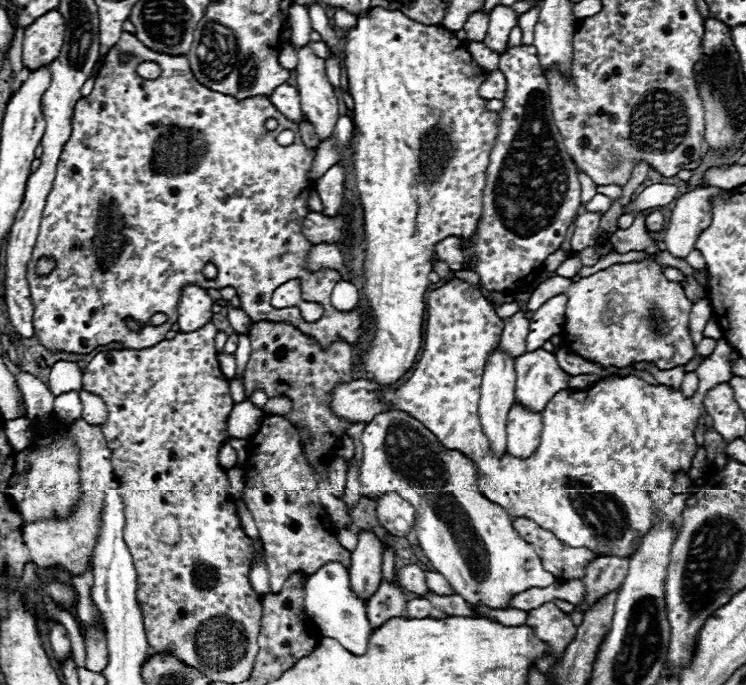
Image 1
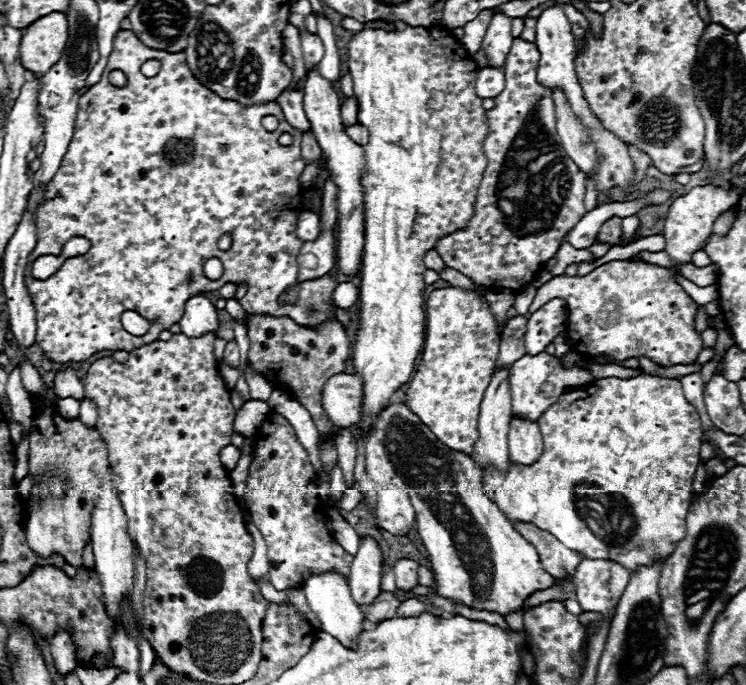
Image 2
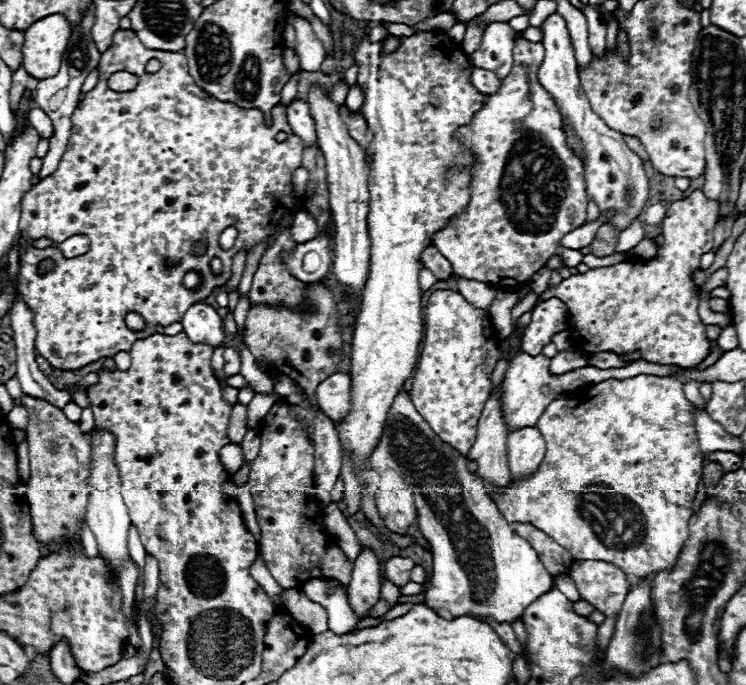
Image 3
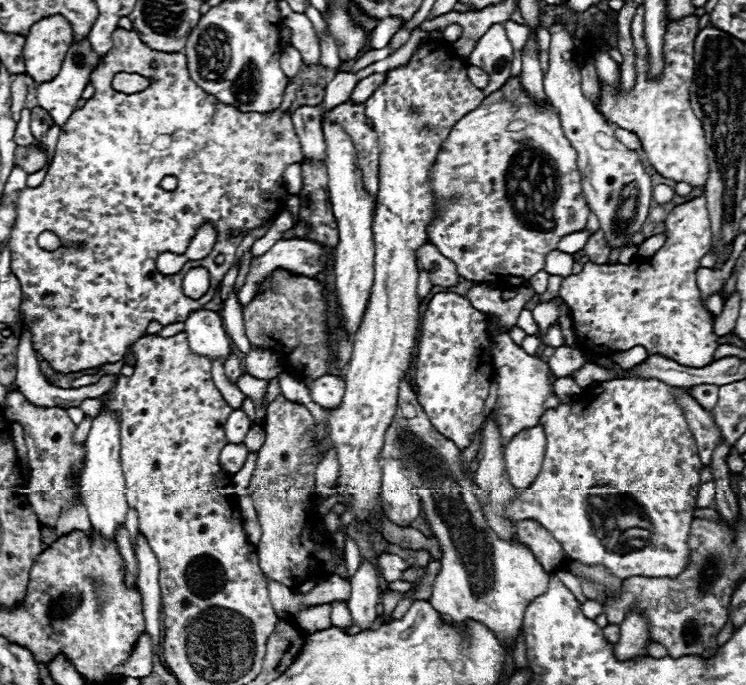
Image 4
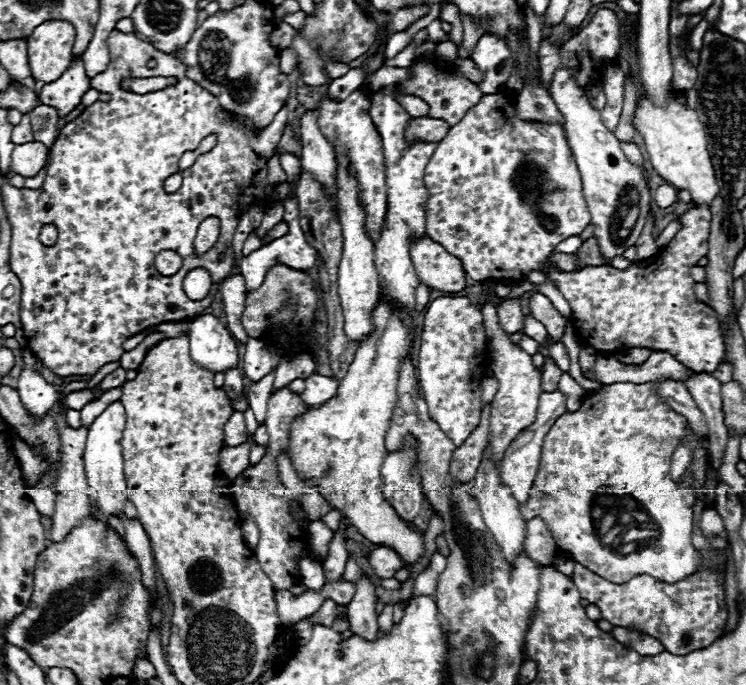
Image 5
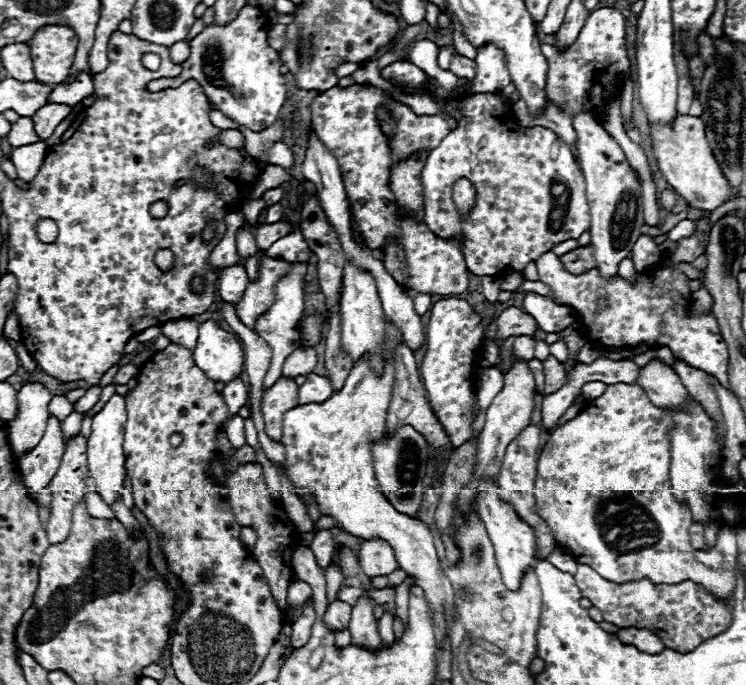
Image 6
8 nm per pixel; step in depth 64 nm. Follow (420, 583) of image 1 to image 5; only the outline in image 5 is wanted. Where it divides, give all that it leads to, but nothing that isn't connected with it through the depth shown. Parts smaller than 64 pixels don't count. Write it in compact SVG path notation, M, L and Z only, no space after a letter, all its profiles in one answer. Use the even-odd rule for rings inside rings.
M378 546L378 548L370 550L366 558L368 558L368 564L370 564L372 572L378 578L392 578L396 574L396 570L404 568L400 556L388 546Z

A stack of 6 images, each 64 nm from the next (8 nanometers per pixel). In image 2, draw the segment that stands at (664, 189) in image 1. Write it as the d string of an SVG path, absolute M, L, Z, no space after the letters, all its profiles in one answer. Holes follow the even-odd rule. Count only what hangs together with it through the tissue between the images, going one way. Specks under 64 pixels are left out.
M656 190L656 192L650 192L650 194L642 194L640 198L636 198L634 202L612 202L612 204L604 204L604 206L598 206L596 210L588 212L568 234L566 234L566 242L570 242L572 248L580 250L580 248L588 248L596 242L596 236L598 236L598 230L600 226L612 218L612 216L620 216L620 218L626 218L626 216L632 216L636 214L644 204L652 202L652 204L662 204L666 202L670 196L668 192L664 190Z

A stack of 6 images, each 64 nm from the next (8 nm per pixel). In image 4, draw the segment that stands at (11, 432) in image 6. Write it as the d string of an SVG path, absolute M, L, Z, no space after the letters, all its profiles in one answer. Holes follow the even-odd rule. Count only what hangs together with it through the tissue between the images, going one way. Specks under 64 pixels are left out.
M22 322L22 338L20 338L20 344L18 344L18 354L16 354L16 358L18 358L18 362L16 362L16 370L18 370L18 372L16 372L16 386L18 386L18 392L24 394L24 398L26 398L28 402L32 402L34 406L44 406L44 408L52 408L52 406L74 408L74 406L80 406L82 400L86 400L86 398L98 398L98 396L102 396L104 392L108 392L108 390L116 384L116 378L120 376L120 374L106 374L106 376L102 376L96 384L82 386L82 388L62 390L62 388L52 386L52 384L46 380L46 376L40 372L40 368L38 368L38 356L36 356L34 348L32 348L32 336L30 336L28 328L24 326L24 322Z

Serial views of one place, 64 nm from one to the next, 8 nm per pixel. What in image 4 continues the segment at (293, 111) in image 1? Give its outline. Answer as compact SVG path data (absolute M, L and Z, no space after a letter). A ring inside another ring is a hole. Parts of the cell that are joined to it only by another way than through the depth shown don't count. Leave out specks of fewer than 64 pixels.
M302 106L292 114L294 130L302 142L304 160L326 162L326 142L320 126L322 114L324 114L324 108L320 106Z

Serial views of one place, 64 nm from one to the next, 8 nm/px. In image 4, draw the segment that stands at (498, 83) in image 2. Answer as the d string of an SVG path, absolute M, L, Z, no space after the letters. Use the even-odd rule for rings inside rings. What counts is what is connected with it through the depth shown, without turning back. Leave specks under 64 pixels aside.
M466 64L468 66L468 78L470 82L476 86L476 88L484 88L488 84L488 74L484 70L480 70L478 66L472 66L472 64Z

